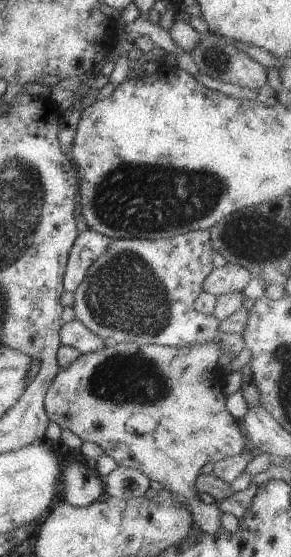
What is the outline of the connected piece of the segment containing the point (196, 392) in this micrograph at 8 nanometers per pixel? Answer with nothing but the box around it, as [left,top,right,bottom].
[44,339,244,533]

